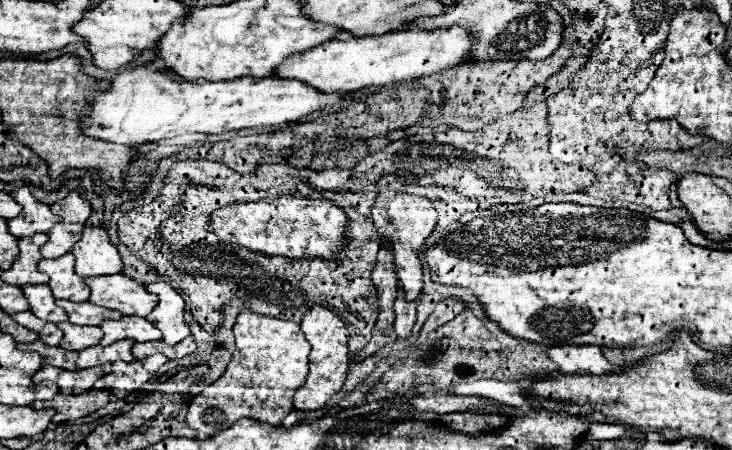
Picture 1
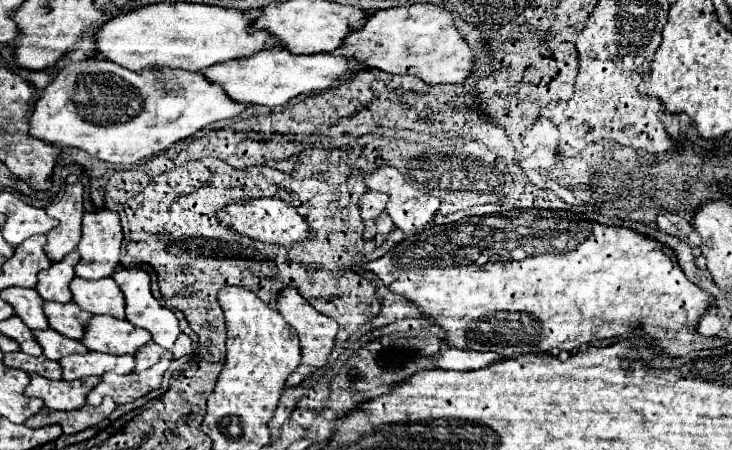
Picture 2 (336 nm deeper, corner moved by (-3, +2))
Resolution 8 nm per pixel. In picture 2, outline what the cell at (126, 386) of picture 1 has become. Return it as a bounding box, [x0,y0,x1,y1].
[87,359,171,407]

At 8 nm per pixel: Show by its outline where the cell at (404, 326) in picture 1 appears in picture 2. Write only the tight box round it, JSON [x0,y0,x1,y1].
[375,213,395,245]

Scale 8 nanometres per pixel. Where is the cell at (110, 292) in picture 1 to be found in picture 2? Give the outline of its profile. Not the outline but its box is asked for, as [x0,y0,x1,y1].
[71,277,125,319]

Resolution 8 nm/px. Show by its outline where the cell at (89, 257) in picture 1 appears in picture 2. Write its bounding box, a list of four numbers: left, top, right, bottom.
[75,209,123,279]

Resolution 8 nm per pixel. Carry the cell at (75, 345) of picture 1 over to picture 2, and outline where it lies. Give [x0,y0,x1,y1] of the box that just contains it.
[33,329,87,361]

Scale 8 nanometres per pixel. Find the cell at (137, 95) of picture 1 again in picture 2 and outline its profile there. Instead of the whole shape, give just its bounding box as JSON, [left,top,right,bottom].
[29,59,247,165]

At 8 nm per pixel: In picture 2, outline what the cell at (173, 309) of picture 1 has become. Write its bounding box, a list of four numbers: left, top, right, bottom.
[111,267,181,349]

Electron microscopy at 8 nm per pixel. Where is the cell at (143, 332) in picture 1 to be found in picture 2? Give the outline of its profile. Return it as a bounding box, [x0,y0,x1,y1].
[81,315,151,355]

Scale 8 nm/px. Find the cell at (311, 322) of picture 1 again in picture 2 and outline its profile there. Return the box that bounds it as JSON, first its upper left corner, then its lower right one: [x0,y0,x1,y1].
[277,287,339,387]

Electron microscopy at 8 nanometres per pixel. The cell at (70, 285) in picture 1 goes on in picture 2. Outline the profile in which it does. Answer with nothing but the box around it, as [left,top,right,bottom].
[35,251,79,303]

